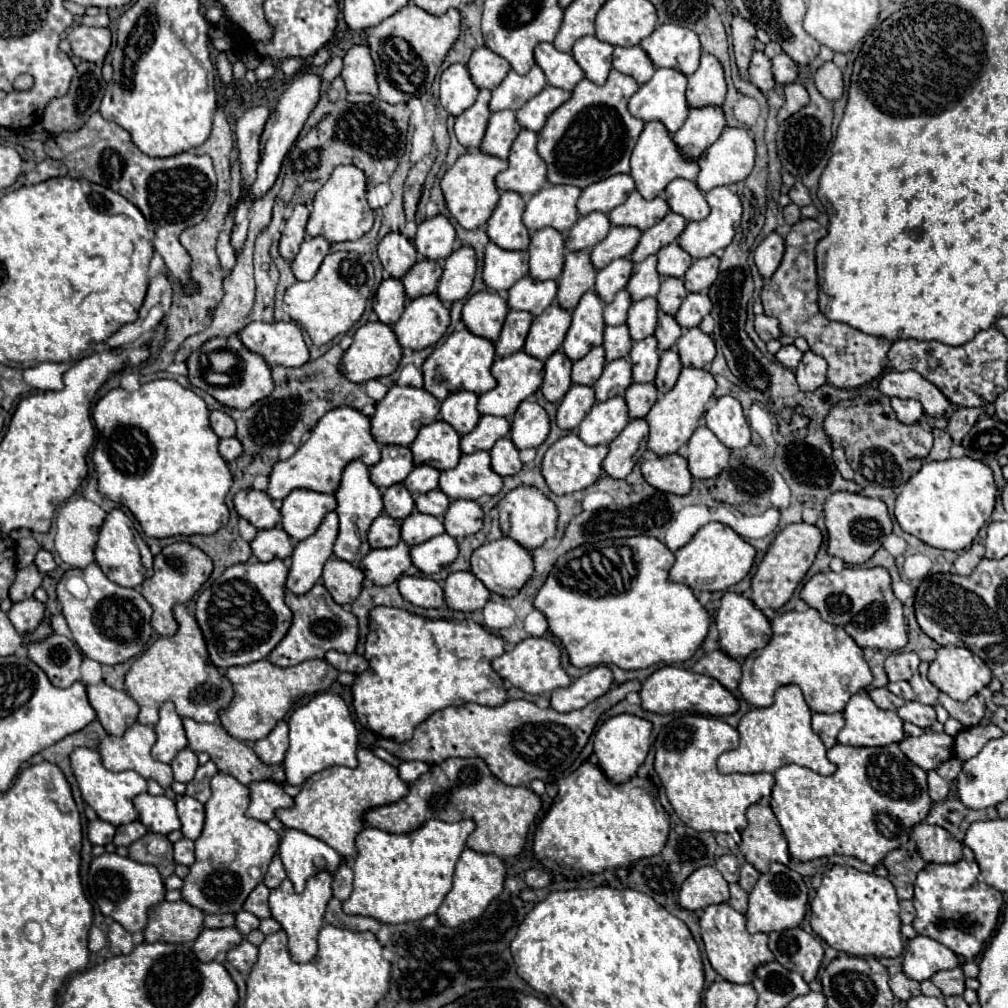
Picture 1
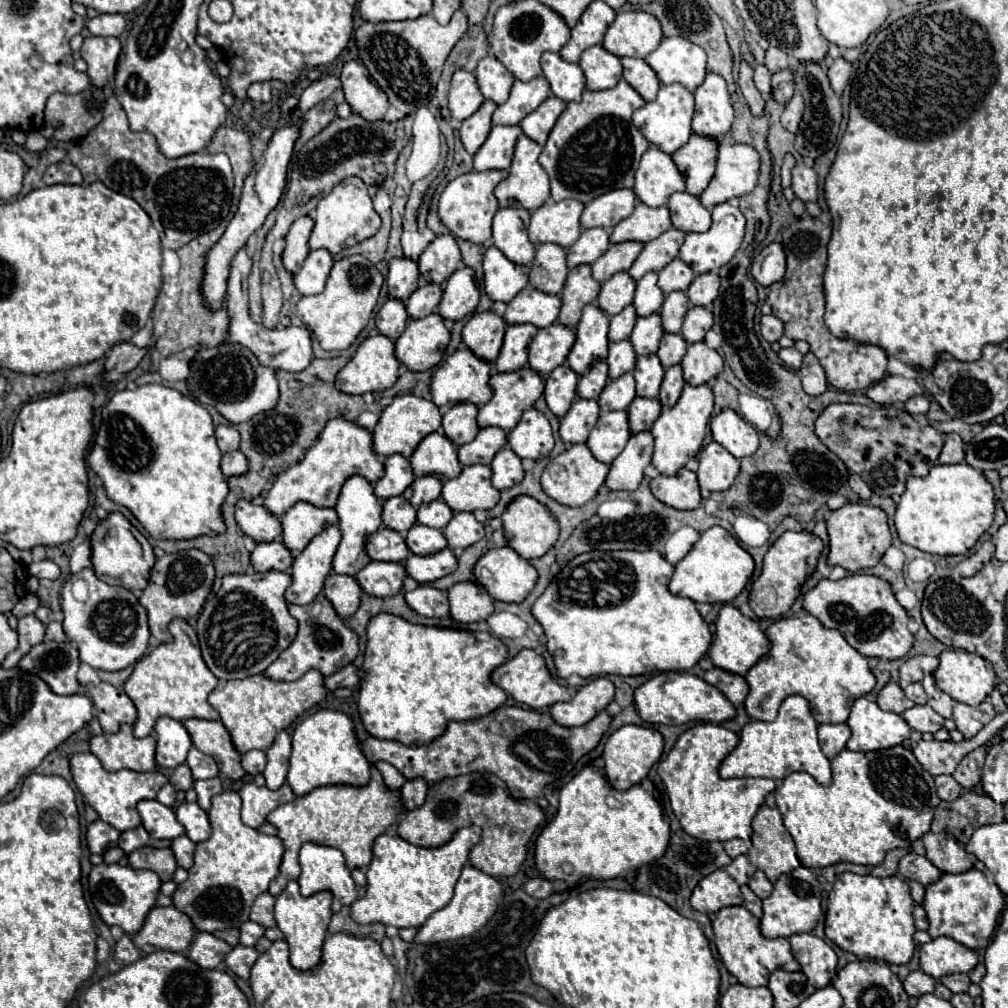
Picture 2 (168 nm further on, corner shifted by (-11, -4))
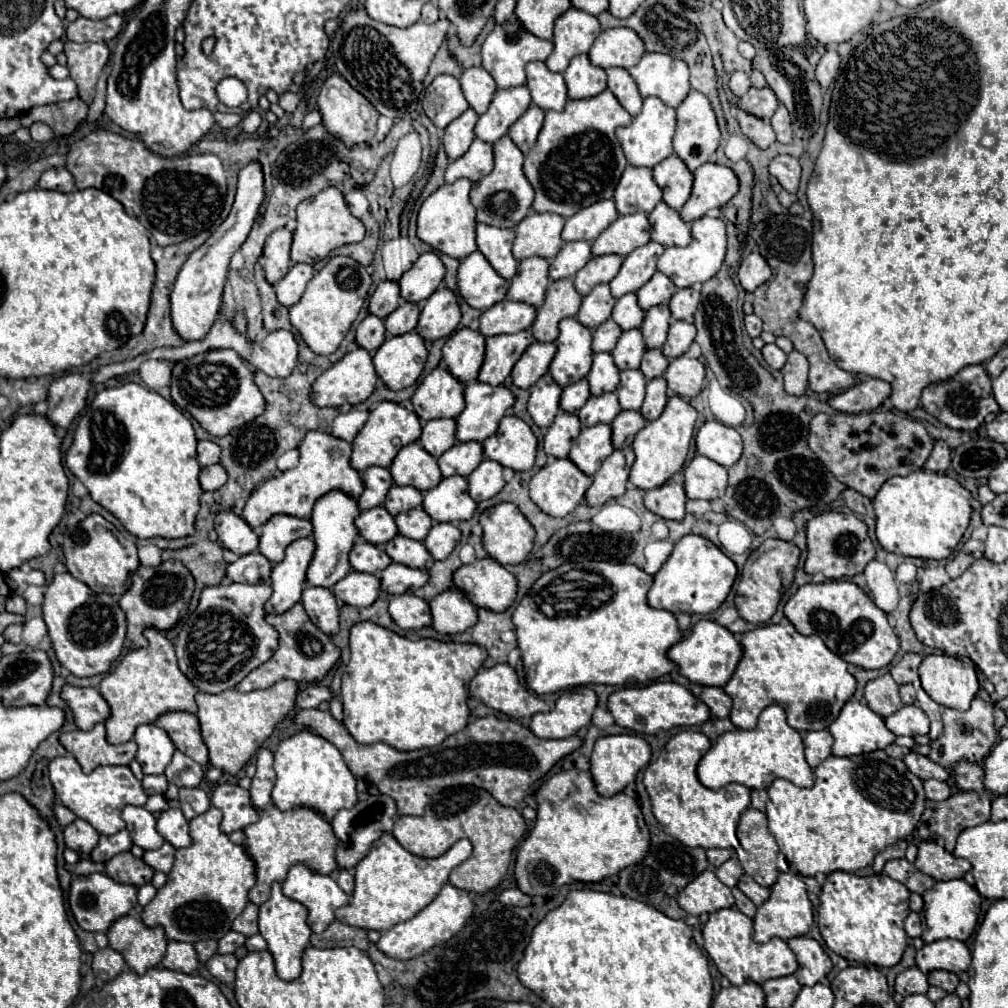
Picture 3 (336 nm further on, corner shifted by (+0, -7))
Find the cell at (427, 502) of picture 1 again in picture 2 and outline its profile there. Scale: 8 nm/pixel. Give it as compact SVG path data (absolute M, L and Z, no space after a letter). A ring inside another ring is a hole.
M436 499L436 501L430 501L426 505L420 505L418 511L416 511L418 523L434 527L434 529L446 527L446 523L452 519L452 515L454 515L452 509L442 499Z

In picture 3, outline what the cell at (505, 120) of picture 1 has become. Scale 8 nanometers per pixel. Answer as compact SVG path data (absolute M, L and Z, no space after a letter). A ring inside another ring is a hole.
M479 138L473 140L471 148L457 160L453 160L445 172L445 182L467 178L479 182L493 170L493 146Z

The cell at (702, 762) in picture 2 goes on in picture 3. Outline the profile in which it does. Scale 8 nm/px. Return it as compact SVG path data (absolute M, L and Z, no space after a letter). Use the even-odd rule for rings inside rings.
M683 730L675 734L659 758L645 768L643 782L653 804L653 814L669 836L691 848L739 848L735 830L741 814L749 808L751 790L741 784L729 784L719 790L705 788L697 778L697 764L709 748L711 740L703 732Z

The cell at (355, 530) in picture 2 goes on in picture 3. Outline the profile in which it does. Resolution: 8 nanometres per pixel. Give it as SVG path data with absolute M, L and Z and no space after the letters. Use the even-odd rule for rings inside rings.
M331 490L329 494L321 496L313 508L313 540L317 544L317 550L313 554L313 560L307 570L307 582L311 586L323 586L333 588L341 578L345 578L351 572L349 564L349 550L359 536L359 530L355 526L355 518L359 516L359 502L353 496L347 496L341 490Z

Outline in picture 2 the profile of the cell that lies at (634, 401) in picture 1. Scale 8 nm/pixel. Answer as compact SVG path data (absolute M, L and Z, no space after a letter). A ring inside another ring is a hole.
M636 397L628 409L628 423L632 433L640 431L650 431L656 417L660 415L662 405L658 399L646 399L646 397Z

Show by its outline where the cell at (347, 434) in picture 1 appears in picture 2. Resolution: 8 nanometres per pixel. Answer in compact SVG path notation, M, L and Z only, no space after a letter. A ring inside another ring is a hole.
M332 419L322 429L316 445L306 451L304 459L276 477L264 499L264 507L276 517L282 517L298 501L316 507L334 507L342 483L352 475L362 475L366 481L374 483L384 475L384 465L378 461L378 455L372 449L372 435L364 427L346 419Z

